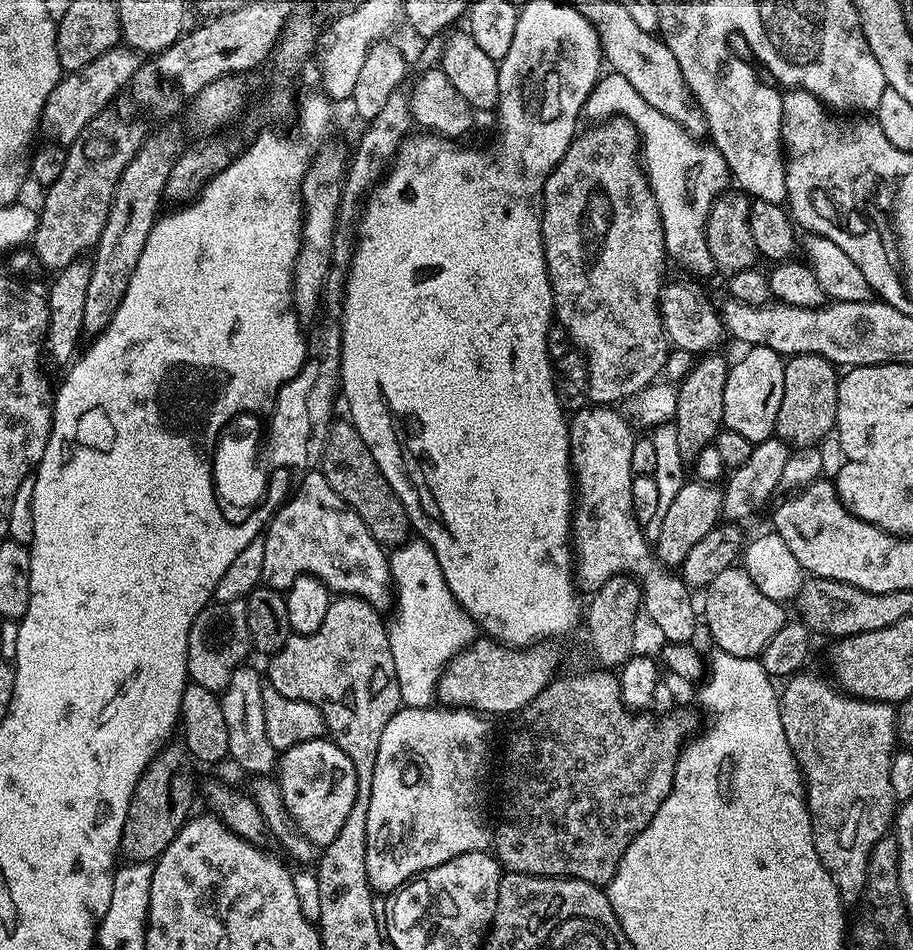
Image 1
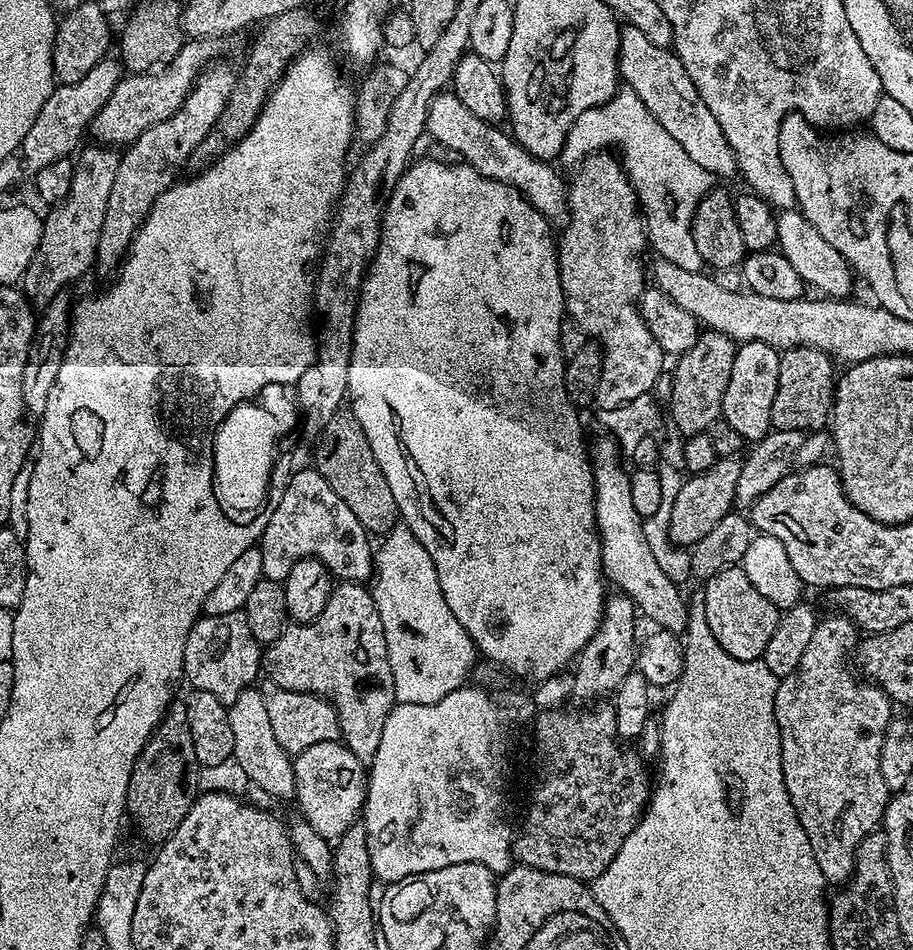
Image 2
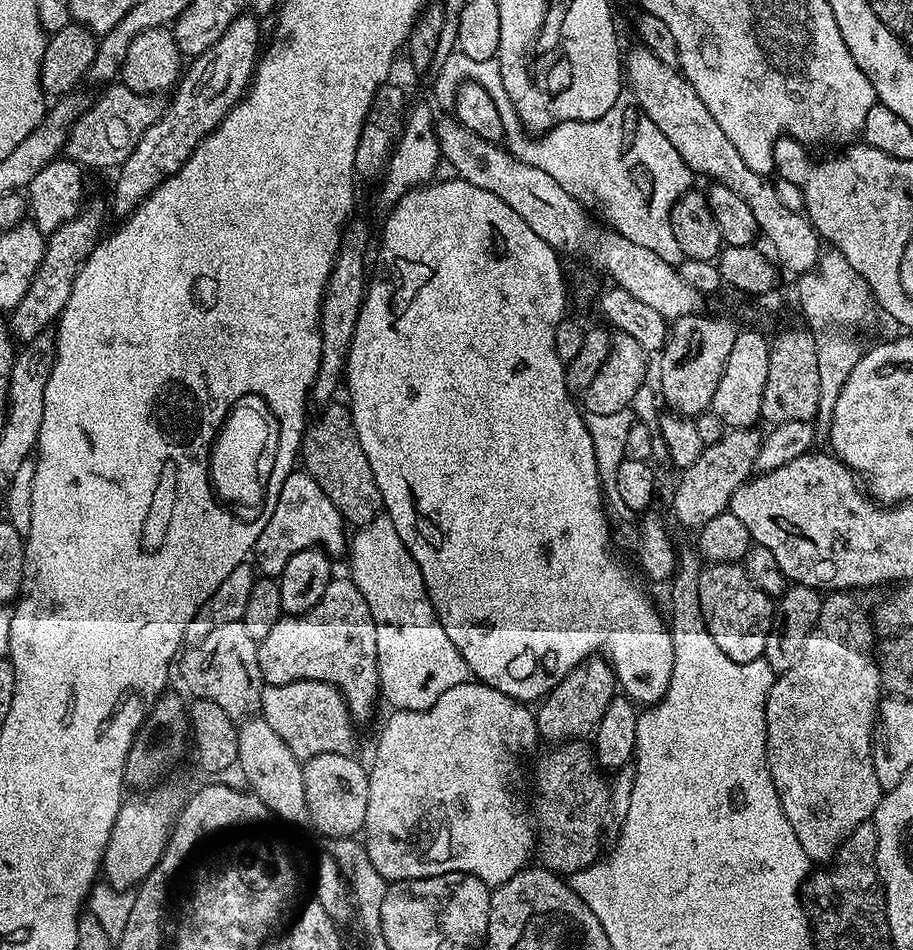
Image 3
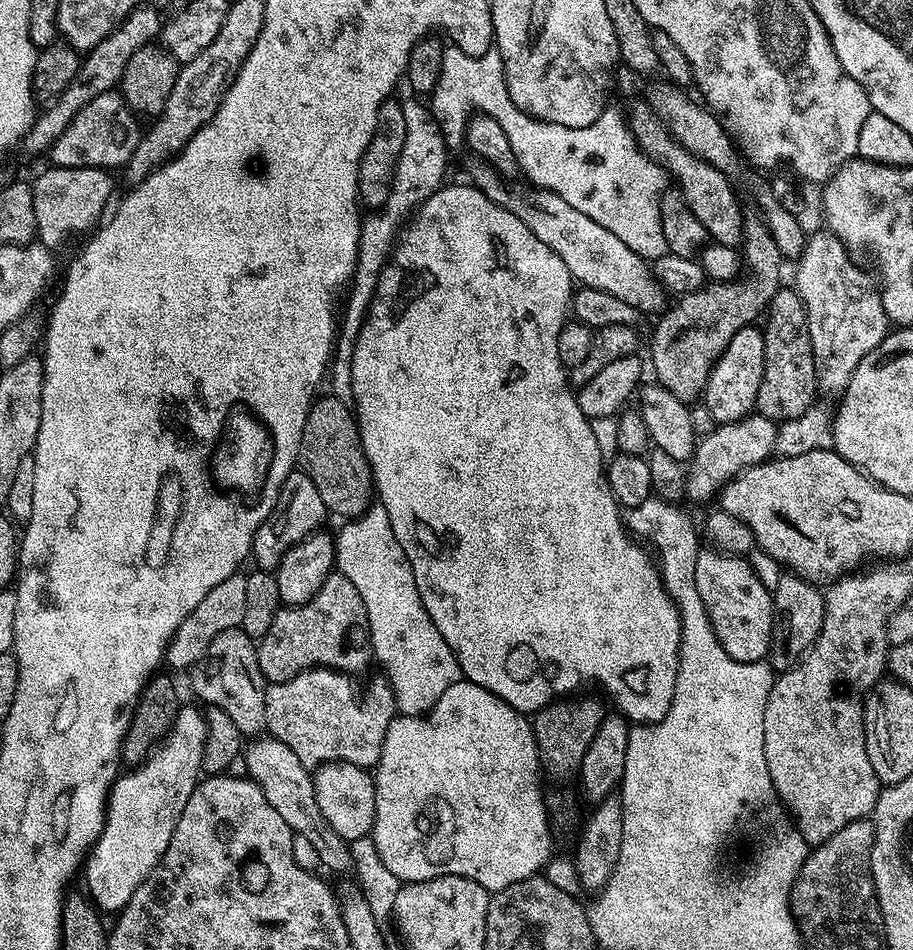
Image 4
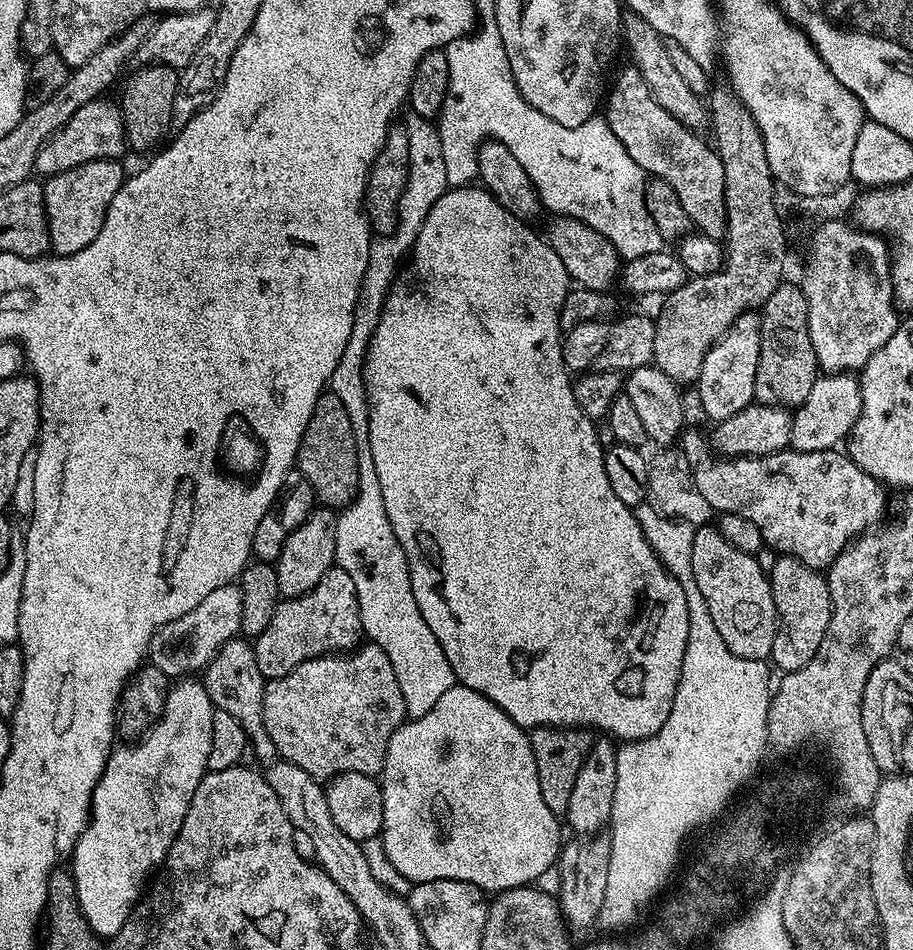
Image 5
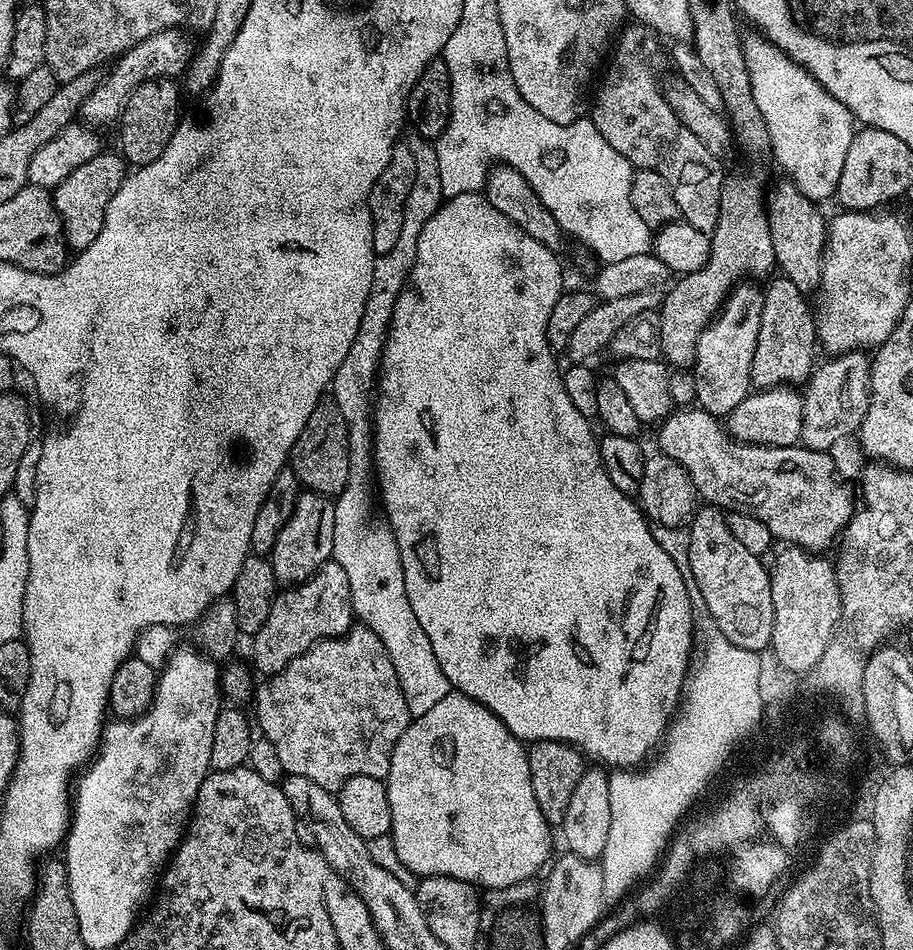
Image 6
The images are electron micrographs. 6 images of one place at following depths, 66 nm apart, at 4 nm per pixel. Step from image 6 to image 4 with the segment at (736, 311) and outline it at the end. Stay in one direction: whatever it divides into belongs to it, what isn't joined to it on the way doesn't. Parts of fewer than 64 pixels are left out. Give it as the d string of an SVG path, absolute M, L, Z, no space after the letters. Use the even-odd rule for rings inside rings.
M749 326L734 334L730 346L726 346L726 350L720 355L720 361L712 367L702 397L703 407L710 410L717 424L738 422L753 415L759 387L762 386L765 358L764 333L759 327Z

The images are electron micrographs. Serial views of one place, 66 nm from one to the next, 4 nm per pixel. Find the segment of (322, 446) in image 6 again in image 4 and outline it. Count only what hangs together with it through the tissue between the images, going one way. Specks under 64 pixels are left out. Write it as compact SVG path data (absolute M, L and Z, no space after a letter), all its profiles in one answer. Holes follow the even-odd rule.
M331 394L321 395L308 412L306 426L302 430L302 442L300 443L299 467L314 482L322 502L328 507L329 513L334 517L355 518L374 503L374 485L372 483L372 467L368 465L368 459L364 453L364 447L360 441L360 427L356 424L353 409L345 401Z

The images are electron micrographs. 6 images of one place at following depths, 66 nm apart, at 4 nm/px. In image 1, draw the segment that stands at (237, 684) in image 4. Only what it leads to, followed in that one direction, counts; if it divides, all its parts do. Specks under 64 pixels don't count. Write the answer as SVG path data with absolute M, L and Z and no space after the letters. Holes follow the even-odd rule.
M244 600L212 602L194 618L188 639L188 679L198 686L217 694L224 691L230 678L245 663L253 651L250 626L246 622Z

